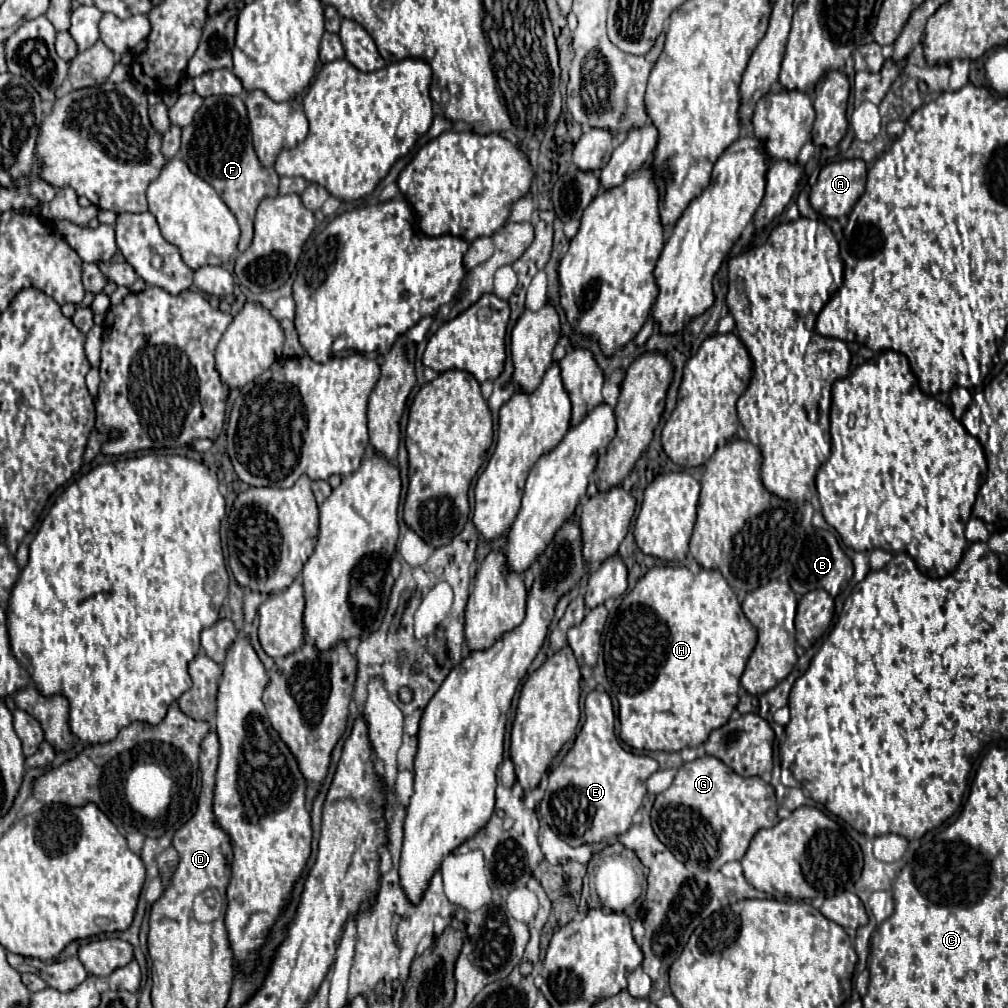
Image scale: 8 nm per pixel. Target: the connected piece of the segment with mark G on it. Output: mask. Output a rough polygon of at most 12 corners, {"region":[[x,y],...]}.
{"region":[[713,756],[655,798],[685,866],[741,860],[779,822],[773,786]]}

